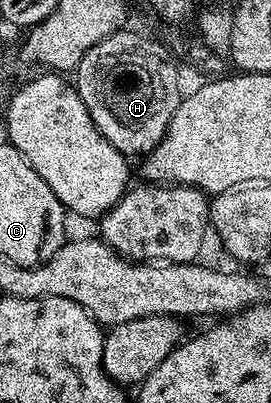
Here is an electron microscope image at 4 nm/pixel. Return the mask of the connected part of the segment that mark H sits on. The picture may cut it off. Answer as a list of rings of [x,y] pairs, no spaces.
[[[120,28],[115,34],[101,40],[101,44],[85,52],[78,70],[74,71],[73,85],[79,91],[85,108],[89,108],[89,116],[93,124],[97,124],[101,136],[105,136],[105,140],[109,140],[109,144],[113,144],[113,148],[117,148],[125,156],[150,154],[165,136],[181,101],[179,74],[175,71],[166,48],[151,38],[130,34],[127,28]]]

